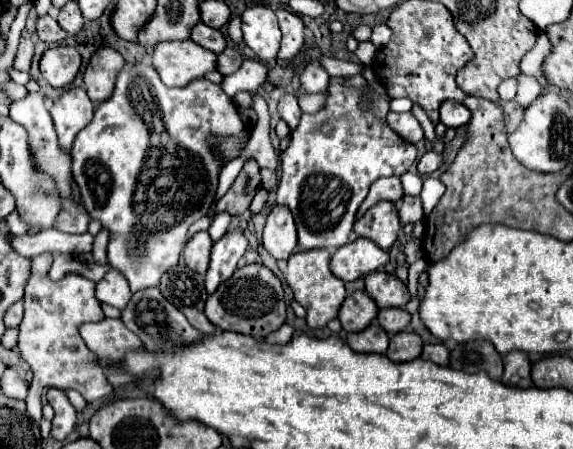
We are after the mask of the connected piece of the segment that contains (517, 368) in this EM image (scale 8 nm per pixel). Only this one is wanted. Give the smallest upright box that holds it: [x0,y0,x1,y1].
[501,351,531,385]

